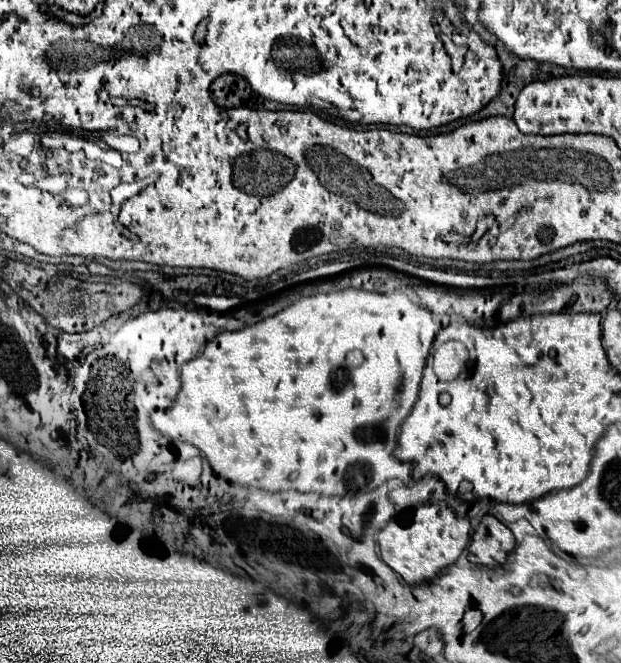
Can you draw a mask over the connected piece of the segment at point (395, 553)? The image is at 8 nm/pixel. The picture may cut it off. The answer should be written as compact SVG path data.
M427 503L413 509L399 511L387 527L379 533L381 559L403 577L407 583L419 583L433 579L443 567L455 563L469 543L471 521L469 517L457 517L449 507Z

